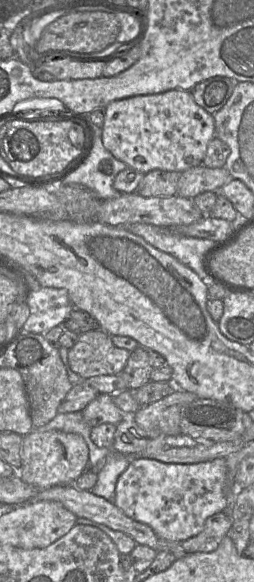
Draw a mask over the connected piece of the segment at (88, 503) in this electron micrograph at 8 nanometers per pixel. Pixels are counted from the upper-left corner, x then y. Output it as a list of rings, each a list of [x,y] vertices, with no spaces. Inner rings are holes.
[[[58,485],[45,490],[40,490],[33,499],[33,501],[44,500],[58,502],[78,518],[86,518],[96,523],[106,525],[113,530],[121,531],[131,536],[137,544],[148,546],[157,552],[171,551],[177,558],[186,555],[181,546],[181,542],[167,541],[160,538],[150,526],[128,517],[115,505],[115,503],[111,503],[106,499],[93,494],[91,490],[80,490],[74,485]]]

